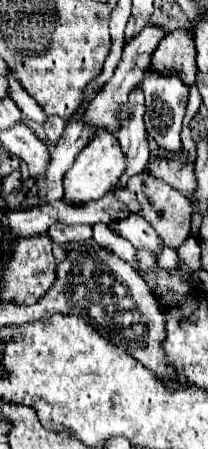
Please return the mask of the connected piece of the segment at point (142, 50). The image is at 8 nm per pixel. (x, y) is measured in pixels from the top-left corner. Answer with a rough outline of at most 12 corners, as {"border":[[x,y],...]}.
{"border":[[147,26],[123,50],[111,82],[85,112],[93,136],[115,134],[119,110],[139,86],[159,40]]}

